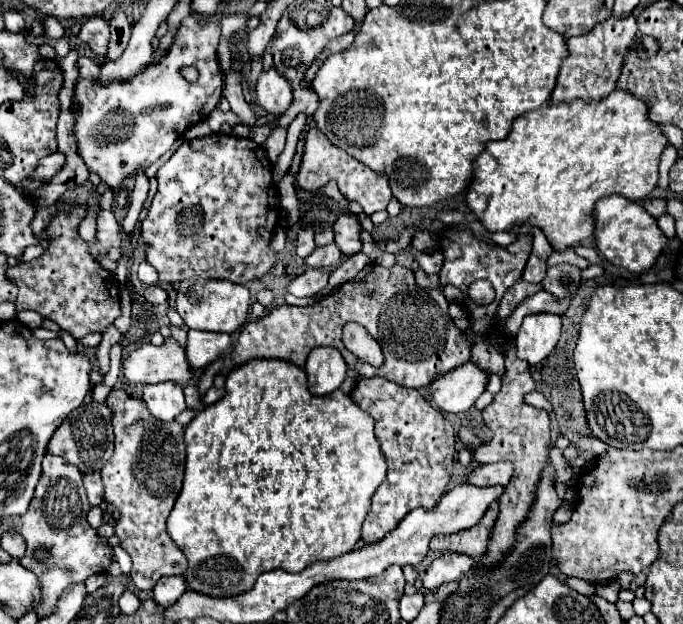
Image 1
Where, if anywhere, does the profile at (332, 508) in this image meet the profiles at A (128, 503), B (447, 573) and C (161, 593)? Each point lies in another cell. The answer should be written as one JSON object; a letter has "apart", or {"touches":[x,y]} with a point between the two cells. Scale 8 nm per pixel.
{"A":{"touches":[175,502]},"B":"apart","C":{"touches":[185,581]}}

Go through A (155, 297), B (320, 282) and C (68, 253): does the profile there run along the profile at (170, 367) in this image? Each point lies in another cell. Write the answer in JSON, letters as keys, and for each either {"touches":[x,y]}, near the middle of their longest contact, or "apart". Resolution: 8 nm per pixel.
{"A":"apart","B":"apart","C":"apart"}

